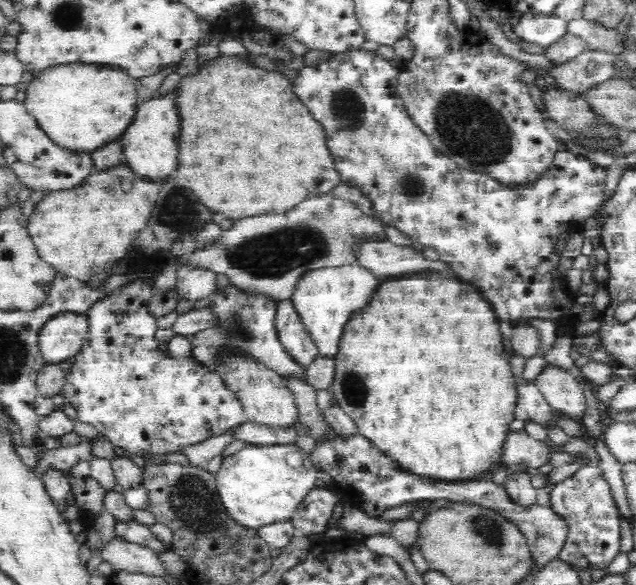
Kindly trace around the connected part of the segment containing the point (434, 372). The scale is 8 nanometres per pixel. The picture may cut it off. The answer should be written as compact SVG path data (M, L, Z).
M432 275L432 283L422 283L422 277L406 279L400 283L382 283L382 289L378 289L370 303L370 309L358 313L358 317L354 317L350 325L345 325L346 333L342 334L339 350L333 357L336 371L333 386L329 391L338 400L338 406L354 421L356 431L366 437L382 455L394 461L394 465L403 472L426 478L431 483L466 484L491 479L498 467L502 466L506 437L510 433L510 423L516 419L515 411L518 408L515 378L510 371L509 355L504 351L500 337L500 331L503 330L491 307L482 296L474 293L474 287L470 289L470 284L464 284L454 277L446 279L440 275L436 275L436 281Z

